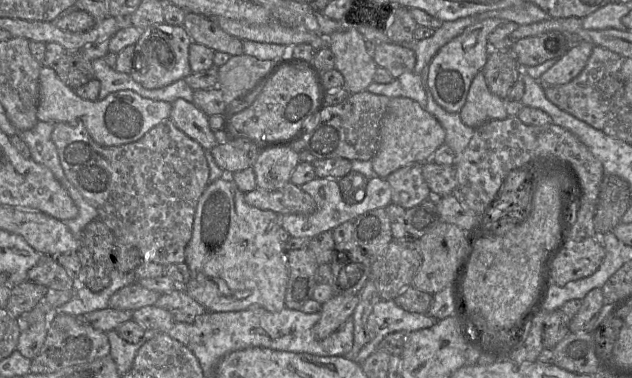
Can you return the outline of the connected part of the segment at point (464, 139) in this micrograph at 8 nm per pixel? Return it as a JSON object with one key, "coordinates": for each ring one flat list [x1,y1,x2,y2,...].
{"coordinates":[[428,66,421,73,422,83,426,90,426,110,432,114,445,130,445,143,456,153,462,155,474,135,475,128,465,125,459,113,448,112,434,100,428,86]]}

